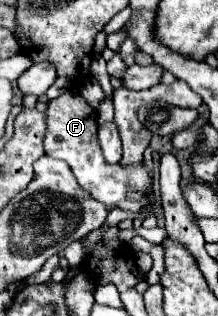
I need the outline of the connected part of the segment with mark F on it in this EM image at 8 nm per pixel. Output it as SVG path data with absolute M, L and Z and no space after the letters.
M65 92L63 96L49 102L47 108L47 134L45 134L45 154L55 156L59 160L65 160L77 182L101 204L105 204L109 210L115 208L121 200L127 200L127 194L135 190L137 194L145 196L151 186L151 174L145 162L139 164L107 164L103 160L103 152L99 148L97 138L97 112L91 110L91 106L79 96L79 92Z

